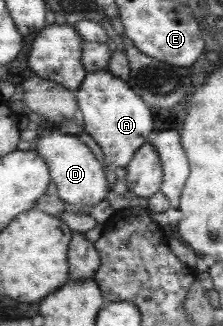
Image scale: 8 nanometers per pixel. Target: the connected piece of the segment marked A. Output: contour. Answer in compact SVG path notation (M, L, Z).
M108 71L87 73L76 90L78 108L84 117L84 130L104 152L110 167L124 167L132 161L134 152L154 134L154 117L150 106L128 85Z

